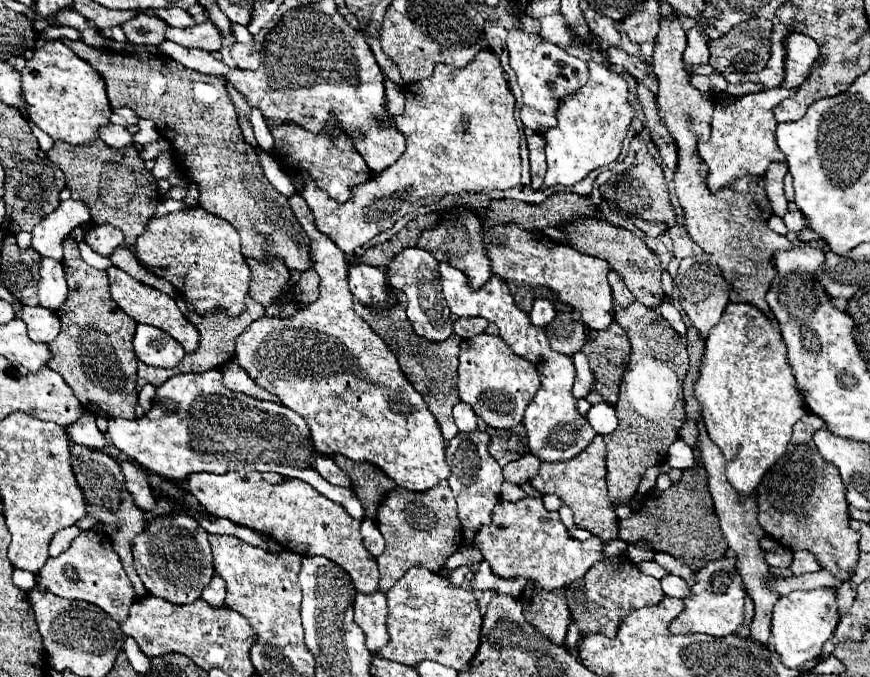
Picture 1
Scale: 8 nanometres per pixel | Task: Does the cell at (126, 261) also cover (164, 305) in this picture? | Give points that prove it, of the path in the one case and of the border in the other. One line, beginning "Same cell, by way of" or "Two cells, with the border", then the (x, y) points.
Two cells, with the border (113, 265), (130, 274), (138, 282), (151, 286), (153, 289), (159, 290), (161, 293), (177, 300)

